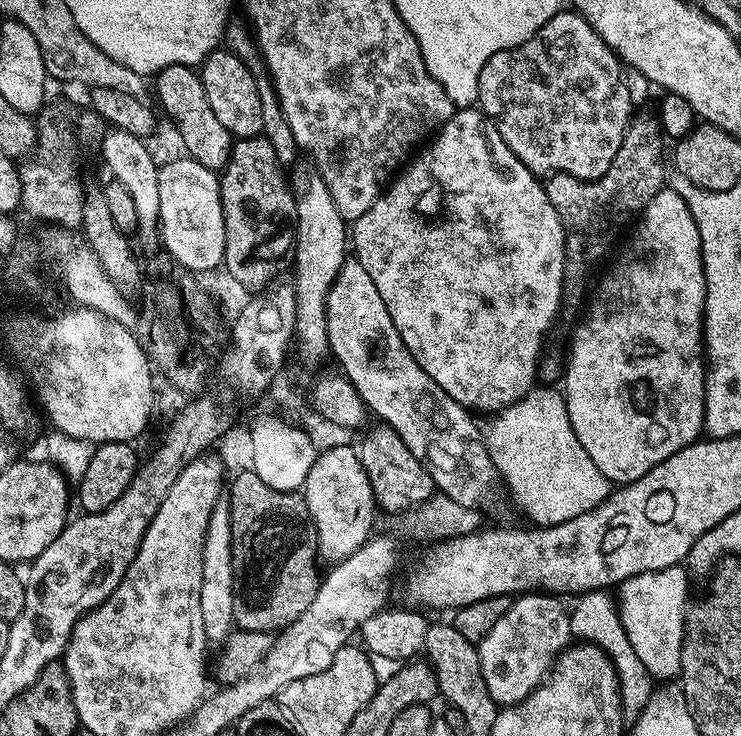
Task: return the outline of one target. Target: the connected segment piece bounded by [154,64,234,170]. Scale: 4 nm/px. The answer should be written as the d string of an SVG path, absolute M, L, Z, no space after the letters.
M175 64L174 66L166 66L162 71L155 73L155 80L156 96L160 99L165 114L176 123L176 132L180 135L185 150L188 151L185 153L202 166L213 170L224 169L228 165L228 159L232 157L234 137L230 134L230 130L226 130L226 126L222 126L222 122L218 122L214 110L210 110L210 102L206 99L206 90L200 81L199 71L195 67L186 64Z

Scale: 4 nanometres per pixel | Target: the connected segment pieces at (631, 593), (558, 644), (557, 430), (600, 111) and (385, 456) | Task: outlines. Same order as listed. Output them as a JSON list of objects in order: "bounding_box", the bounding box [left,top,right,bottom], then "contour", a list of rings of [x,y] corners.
[{"bounding_box":[617,565,690,682],"contour":[[[676,565],[674,567],[666,567],[662,571],[647,571],[646,574],[640,574],[632,579],[624,580],[621,585],[619,585],[618,593],[620,592],[620,598],[617,597],[618,611],[620,613],[620,621],[623,624],[623,630],[628,639],[630,639],[630,644],[632,645],[634,651],[636,651],[637,656],[640,657],[641,662],[648,672],[653,676],[654,679],[660,682],[666,682],[675,679],[681,670],[681,648],[682,642],[684,641],[684,618],[688,608],[688,580],[690,581],[689,573],[683,565]]]},{"bounding_box":[478,591,573,706],"contour":[[[541,591],[517,595],[509,603],[506,614],[502,614],[502,618],[498,618],[498,622],[494,622],[490,634],[486,634],[486,638],[479,640],[478,651],[482,678],[486,682],[486,690],[490,690],[490,698],[494,698],[497,706],[521,704],[535,688],[539,688],[544,683],[546,677],[551,673],[556,659],[560,657],[565,648],[569,647],[570,641],[573,639],[572,617],[569,609],[567,607],[564,609],[556,600],[559,599],[555,595],[545,594]]]},{"bounding_box":[486,387,610,526],"contour":[[[540,387],[499,412],[492,429],[487,429],[486,443],[513,502],[533,520],[533,525],[551,526],[594,510],[608,497],[610,481],[590,462],[590,454],[582,450],[582,442],[570,426],[563,391]]]},{"bounding_box":[478,10,634,180],"contour":[[[565,10],[554,18],[550,18],[550,22],[546,22],[546,26],[542,26],[531,38],[519,44],[517,48],[507,48],[488,59],[486,66],[482,66],[482,74],[478,78],[478,94],[480,95],[478,104],[485,117],[492,119],[493,116],[500,123],[499,139],[508,147],[509,153],[517,156],[531,172],[537,174],[565,172],[579,180],[597,180],[602,178],[602,174],[606,174],[606,170],[610,170],[610,162],[614,162],[614,154],[618,154],[618,146],[622,146],[626,130],[632,123],[634,107],[630,102],[624,75],[621,61],[616,53],[606,46],[606,42],[602,42],[600,35],[584,21],[584,17],[575,10]]]},{"bounding_box":[358,422,437,513],"contour":[[[383,422],[377,423],[375,426],[377,428],[369,427],[363,433],[365,436],[361,438],[360,444],[358,443],[362,468],[366,470],[366,478],[370,478],[374,498],[383,511],[385,508],[388,512],[411,513],[433,496],[437,491],[436,483],[430,478],[424,465],[418,462],[418,458],[414,458],[414,454],[410,454],[406,442],[402,442],[402,438],[395,430]]]}]

